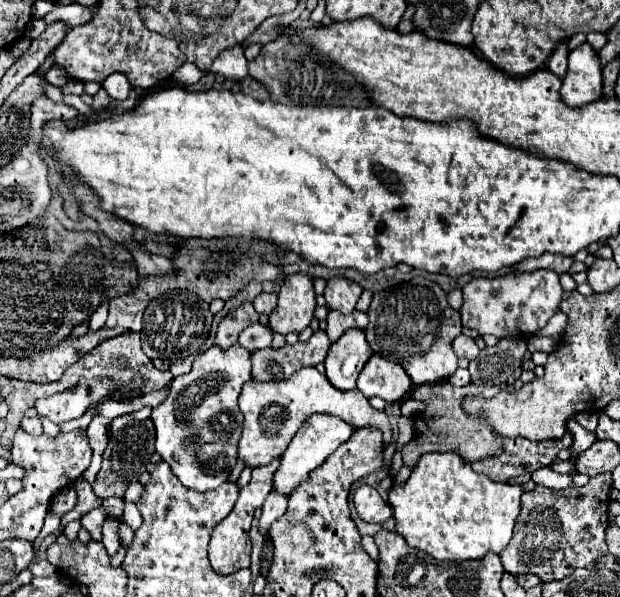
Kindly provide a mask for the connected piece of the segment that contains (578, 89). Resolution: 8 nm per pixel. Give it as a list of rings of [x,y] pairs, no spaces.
[[[582,44],[570,52],[560,98],[564,98],[564,104],[572,108],[580,108],[602,98],[602,66],[590,44]]]

